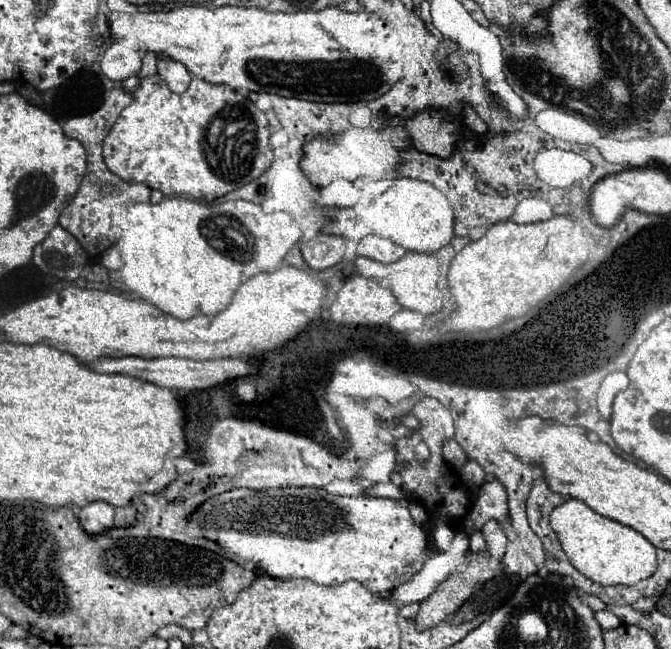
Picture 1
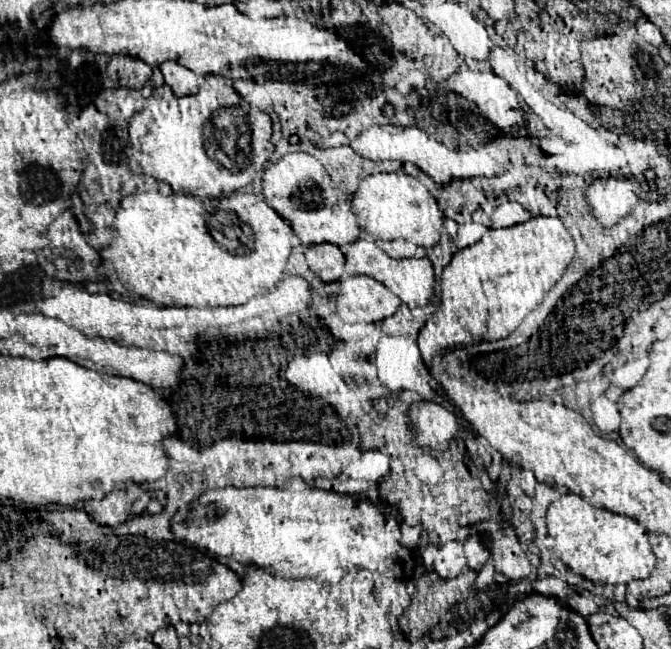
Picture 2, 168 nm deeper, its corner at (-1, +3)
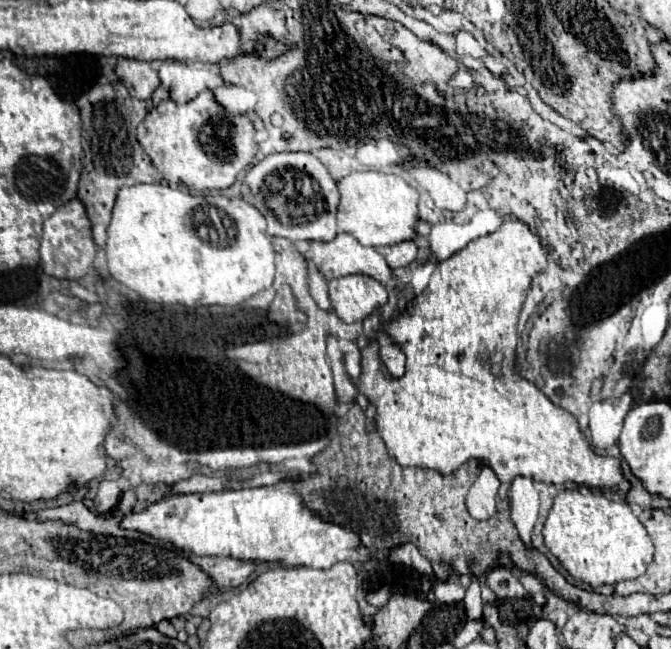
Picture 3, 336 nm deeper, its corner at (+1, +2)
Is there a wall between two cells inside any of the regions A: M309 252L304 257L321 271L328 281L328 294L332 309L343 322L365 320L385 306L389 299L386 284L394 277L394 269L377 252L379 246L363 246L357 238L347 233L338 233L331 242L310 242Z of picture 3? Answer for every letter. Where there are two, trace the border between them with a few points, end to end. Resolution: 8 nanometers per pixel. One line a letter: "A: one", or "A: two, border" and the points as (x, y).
A: two, border (328, 281), (343, 275), (364, 274), (373, 277), (385, 285)

